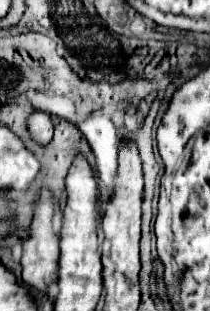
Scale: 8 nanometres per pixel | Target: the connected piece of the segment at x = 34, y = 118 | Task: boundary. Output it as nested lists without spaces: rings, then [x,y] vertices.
[[[34,109],[28,119],[26,119],[26,127],[28,127],[28,133],[30,137],[46,147],[50,141],[52,141],[52,121],[50,121],[50,113],[44,111],[44,109]]]

